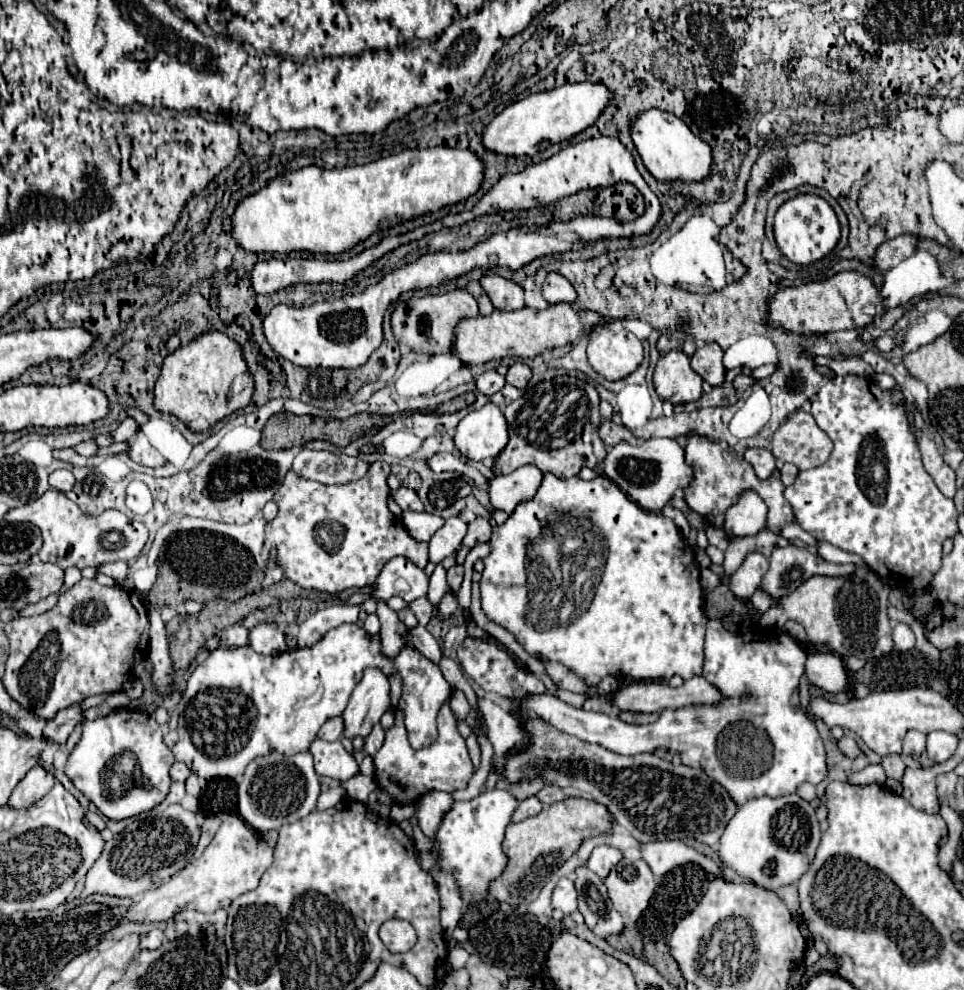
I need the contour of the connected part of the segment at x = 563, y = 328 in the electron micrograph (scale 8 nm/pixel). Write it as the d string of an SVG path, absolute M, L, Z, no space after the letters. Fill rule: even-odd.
M561 302L549 306L547 310L495 310L491 316L465 318L457 326L455 356L465 364L485 364L489 360L501 358L535 358L547 348L561 348L571 344L581 334L587 334L591 328L605 324L607 320L593 310L575 310L571 304Z

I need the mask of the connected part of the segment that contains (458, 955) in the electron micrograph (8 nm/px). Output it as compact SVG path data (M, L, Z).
M455 946L455 948L449 950L449 964L451 964L453 970L463 968L465 962L467 962L467 958L469 958L469 952L465 948L461 948L461 946Z

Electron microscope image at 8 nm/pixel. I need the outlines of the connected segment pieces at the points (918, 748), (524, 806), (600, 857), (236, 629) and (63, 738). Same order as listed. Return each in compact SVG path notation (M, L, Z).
M909 730L903 740L903 754L917 758L917 756L921 756L923 750L925 750L925 734L917 732L917 730Z
M531 796L531 798L523 800L523 802L519 802L517 810L513 812L513 822L521 822L521 820L533 816L533 814L539 814L541 810L543 810L543 804L539 802L539 798Z
M597 846L587 862L589 870L593 870L599 878L607 878L607 874L615 868L615 864L621 860L621 852L611 846Z
M243 624L229 626L217 634L225 646L245 646L249 642L249 630Z
M79 704L71 706L71 708L65 708L61 710L55 720L49 720L47 726L43 728L43 736L49 740L49 742L55 742L55 744L65 744L67 742L67 736L73 732L75 724L81 722L81 708Z

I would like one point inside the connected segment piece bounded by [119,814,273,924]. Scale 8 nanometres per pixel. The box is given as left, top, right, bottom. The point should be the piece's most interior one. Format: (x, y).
(233, 863)

